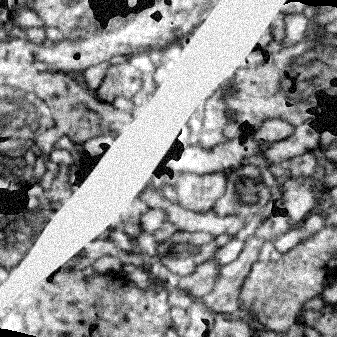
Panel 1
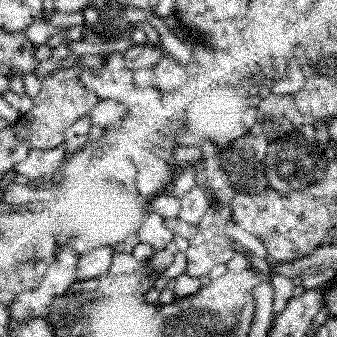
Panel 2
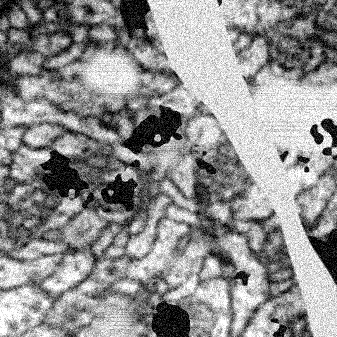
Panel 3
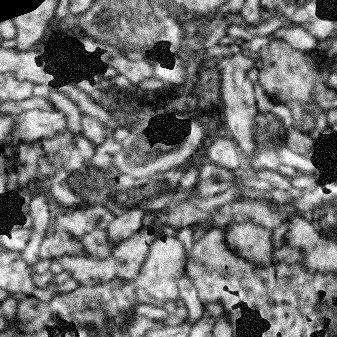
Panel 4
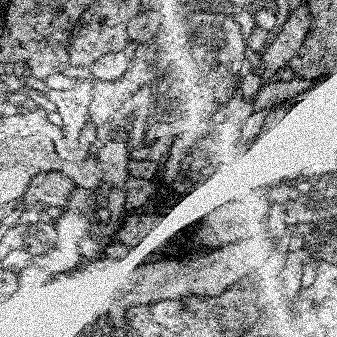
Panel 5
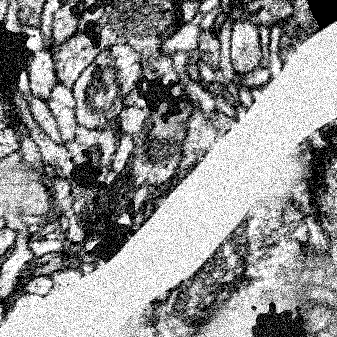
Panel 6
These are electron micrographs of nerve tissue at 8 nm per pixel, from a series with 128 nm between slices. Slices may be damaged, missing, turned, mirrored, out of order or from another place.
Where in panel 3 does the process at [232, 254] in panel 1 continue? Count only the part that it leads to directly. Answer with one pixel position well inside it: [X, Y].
[39, 135]

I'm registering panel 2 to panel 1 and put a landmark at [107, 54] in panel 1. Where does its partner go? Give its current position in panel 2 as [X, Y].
[236, 279]

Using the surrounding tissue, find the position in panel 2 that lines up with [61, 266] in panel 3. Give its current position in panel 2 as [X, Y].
[75, 264]

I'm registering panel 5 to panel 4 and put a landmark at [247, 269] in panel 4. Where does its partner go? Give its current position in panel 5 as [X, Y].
[50, 153]

